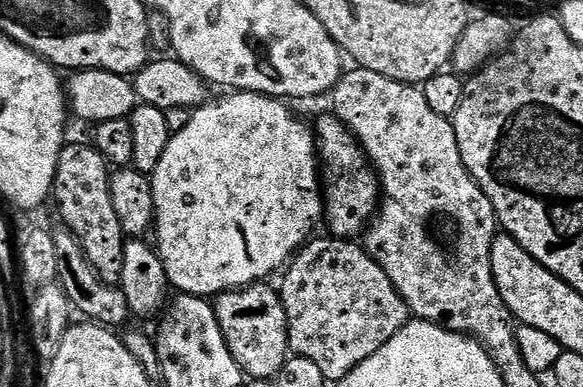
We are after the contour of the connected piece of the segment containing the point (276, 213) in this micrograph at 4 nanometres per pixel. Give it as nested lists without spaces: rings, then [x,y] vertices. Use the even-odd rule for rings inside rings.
[[[234,90],[220,96],[223,96],[220,100],[212,99],[208,103],[200,104],[192,111],[189,126],[185,126],[185,130],[172,135],[169,146],[165,146],[165,154],[157,165],[157,170],[150,173],[155,203],[153,236],[159,239],[158,256],[164,264],[170,287],[176,293],[187,293],[204,298],[214,298],[221,292],[234,292],[236,288],[246,288],[248,284],[258,284],[271,278],[267,276],[273,275],[275,271],[278,273],[295,253],[308,243],[315,223],[318,220],[320,223],[325,216],[325,205],[321,193],[321,165],[317,159],[317,141],[312,125],[306,124],[291,109],[294,107],[288,101],[277,96],[262,96],[260,92]]]

